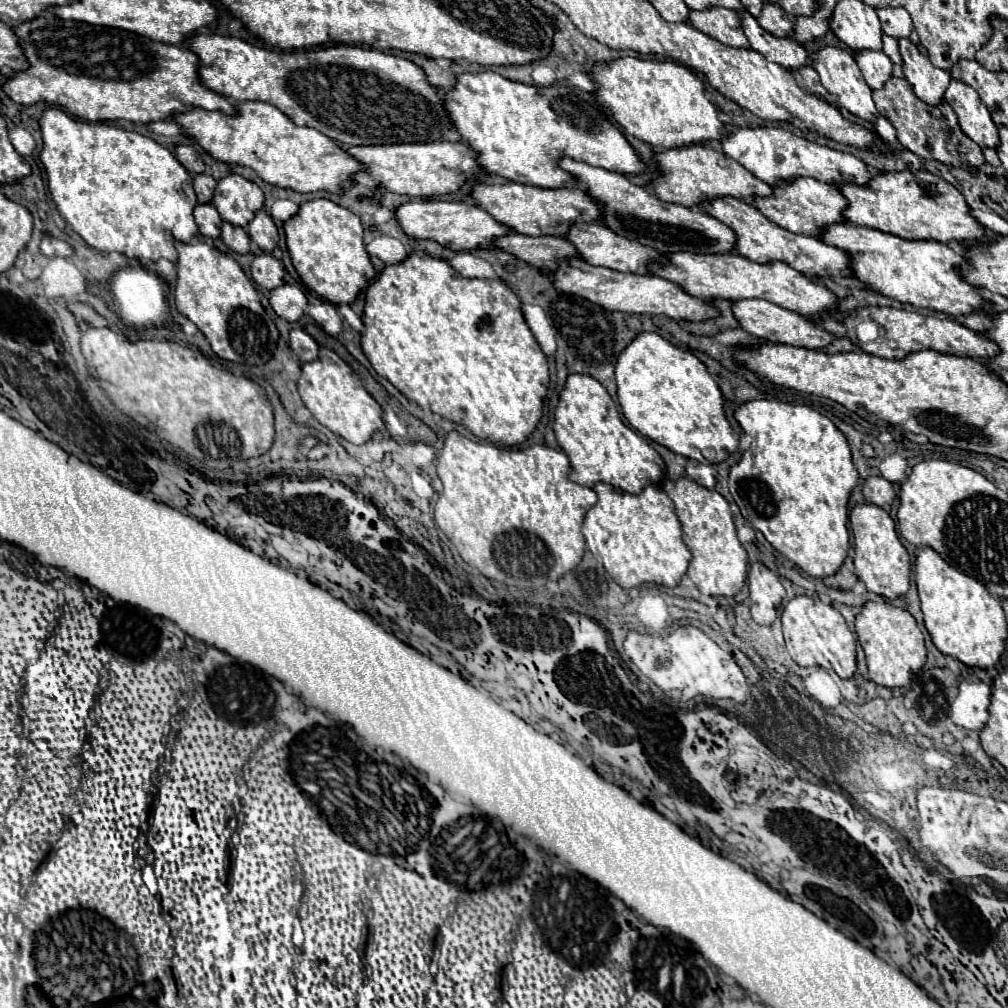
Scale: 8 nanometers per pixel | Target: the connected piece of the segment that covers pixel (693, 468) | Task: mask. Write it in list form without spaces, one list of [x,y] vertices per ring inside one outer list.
[[[687,460],[687,476],[697,484],[712,489],[717,483],[717,472],[711,464],[701,464],[697,460]]]

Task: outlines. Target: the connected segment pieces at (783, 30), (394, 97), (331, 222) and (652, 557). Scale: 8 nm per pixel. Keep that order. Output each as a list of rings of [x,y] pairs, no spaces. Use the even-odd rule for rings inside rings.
[[[765,2],[757,22],[769,34],[779,36],[779,38],[785,38],[793,30],[793,18],[787,12],[783,12],[783,8],[779,8],[779,6],[771,4],[771,2]]]
[[[197,34],[187,40],[189,50],[199,56],[201,82],[217,94],[237,102],[267,102],[277,106],[297,126],[311,126],[321,134],[343,146],[375,146],[375,144],[427,144],[437,142],[439,134],[453,130],[451,116],[447,114],[437,88],[429,84],[423,68],[411,60],[385,54],[379,50],[365,50],[357,46],[331,46],[305,52],[281,52],[253,46],[241,38]]]
[[[325,198],[309,200],[301,204],[299,212],[283,224],[283,230],[297,274],[307,284],[307,288],[315,290],[321,298],[333,304],[351,304],[359,290],[365,288],[375,276],[363,244],[361,220],[347,208],[341,208]]]
[[[597,482],[593,486],[595,494],[599,496],[597,504],[585,514],[582,524],[582,533],[586,541],[586,551],[582,562],[581,569],[593,569],[596,572],[597,583],[599,586],[600,596],[608,591],[608,585],[615,582],[621,588],[633,588],[645,582],[655,582],[655,584],[665,584],[669,588],[677,586],[681,576],[687,570],[687,564],[691,560],[691,552],[681,540],[681,524],[675,516],[675,506],[669,500],[669,496],[659,490],[659,486],[649,484],[645,486],[639,494],[629,494],[623,490],[613,488],[611,484]]]

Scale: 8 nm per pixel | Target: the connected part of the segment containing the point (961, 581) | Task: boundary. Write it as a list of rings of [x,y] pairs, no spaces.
[[[929,546],[917,550],[914,568],[925,628],[929,630],[933,644],[943,654],[949,654],[971,668],[991,668],[999,662],[1007,638],[1007,622],[1001,610],[1001,600],[993,598],[975,578],[951,568]]]

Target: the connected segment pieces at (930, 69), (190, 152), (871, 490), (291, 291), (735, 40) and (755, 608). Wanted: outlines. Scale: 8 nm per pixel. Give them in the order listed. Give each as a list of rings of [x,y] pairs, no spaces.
[[[899,38],[899,52],[903,58],[903,74],[913,92],[927,104],[937,106],[943,100],[951,78],[947,70],[935,68],[927,56],[919,54],[917,46],[909,38]]]
[[[177,144],[177,146],[175,146],[175,158],[187,168],[189,174],[201,174],[201,172],[205,170],[203,160],[201,160],[201,156],[195,152],[193,146]]]
[[[871,476],[865,480],[863,484],[863,496],[867,502],[877,504],[877,506],[885,506],[891,504],[895,498],[895,490],[891,486],[891,482],[887,482],[881,476]]]
[[[283,284],[271,290],[269,302],[275,314],[287,322],[295,322],[303,316],[307,309],[307,298],[298,286]]]
[[[711,6],[705,10],[691,10],[689,12],[689,22],[701,30],[703,34],[735,48],[747,48],[749,42],[739,26],[739,18],[735,10],[721,8],[721,6]]]
[[[755,562],[749,568],[747,584],[749,584],[749,608],[753,620],[765,626],[773,624],[773,620],[777,618],[777,606],[785,596],[785,588],[779,576],[773,574],[761,562]]]

